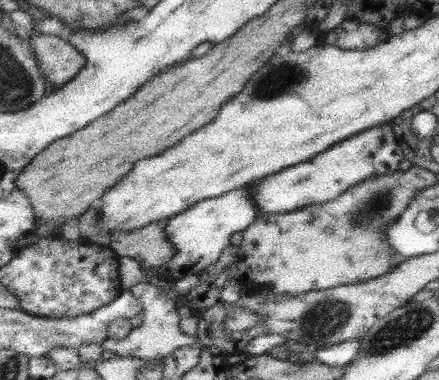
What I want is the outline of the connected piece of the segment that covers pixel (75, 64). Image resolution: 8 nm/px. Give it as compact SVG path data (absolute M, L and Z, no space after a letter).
M30 29L29 43L34 48L38 67L44 77L56 87L73 80L82 71L87 59L69 40Z

